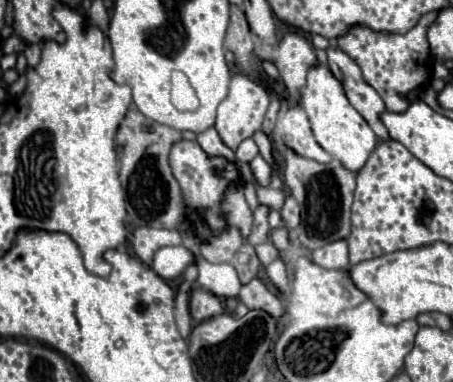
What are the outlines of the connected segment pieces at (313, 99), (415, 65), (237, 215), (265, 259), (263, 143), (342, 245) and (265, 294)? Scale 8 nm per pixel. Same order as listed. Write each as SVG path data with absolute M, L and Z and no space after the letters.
M317 64L309 68L307 84L301 90L301 108L307 112L313 134L321 148L325 148L333 158L341 160L345 168L359 172L367 162L369 154L373 152L373 148L377 146L377 136L373 134L365 118L349 104L343 84L333 76L333 72L327 66Z
M427 12L421 16L415 28L405 34L391 34L391 32L375 32L367 26L351 26L347 34L337 38L339 48L353 60L363 72L363 80L377 90L383 98L389 112L405 112L411 104L409 92L421 92L433 72L433 56L427 42L427 28L437 18L435 12Z
M231 186L227 190L225 202L223 202L223 212L225 212L227 224L239 228L243 238L247 238L251 234L251 230L253 230L253 214L251 214L251 208L245 202L241 186Z
M273 242L259 244L259 246L255 246L255 250L257 250L257 256L259 256L259 260L263 262L263 266L267 266L267 264L271 264L273 260L279 258L279 252L277 252L277 248L273 246Z
M257 130L255 134L253 134L253 138L255 138L255 142L257 142L257 146L259 146L259 152L261 152L261 156L271 164L271 166L275 166L275 170L277 170L277 164L275 164L275 158L273 158L273 146L271 146L271 140L269 140L269 136L263 132L263 130Z
M337 240L333 244L325 244L325 248L317 248L313 252L313 262L327 270L345 270L349 268L349 256L347 256L347 242Z
M253 278L247 284L241 286L239 290L239 300L249 308L249 310L263 310L275 320L281 320L283 316L283 304L281 300L263 284L261 278Z

